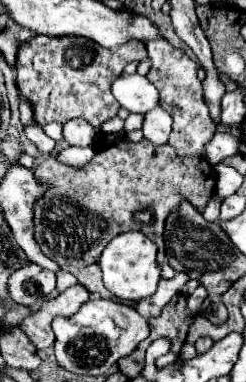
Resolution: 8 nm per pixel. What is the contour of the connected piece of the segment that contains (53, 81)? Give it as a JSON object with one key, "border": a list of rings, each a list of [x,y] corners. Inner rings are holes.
{"border":[[[33,37],[17,51],[17,87],[33,103],[35,119],[45,125],[51,121],[65,123],[81,117],[93,127],[113,119],[121,105],[111,93],[111,83],[121,75],[129,61],[147,59],[145,43],[131,41],[123,49],[109,51],[83,37]]]}

